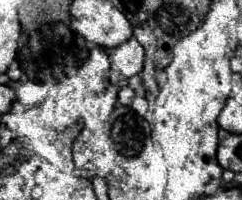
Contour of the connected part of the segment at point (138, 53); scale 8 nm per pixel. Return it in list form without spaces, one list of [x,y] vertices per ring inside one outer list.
[[[131,36],[127,42],[119,44],[115,50],[109,50],[109,60],[115,70],[119,70],[125,78],[131,78],[143,70],[145,48]]]

